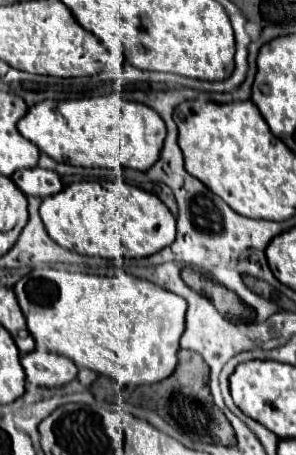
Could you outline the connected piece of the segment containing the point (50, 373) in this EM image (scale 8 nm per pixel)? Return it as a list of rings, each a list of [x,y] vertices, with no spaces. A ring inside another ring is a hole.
[[[32,351],[22,357],[22,367],[26,373],[26,381],[38,387],[60,387],[70,383],[78,367],[64,355],[46,353],[46,351]]]

